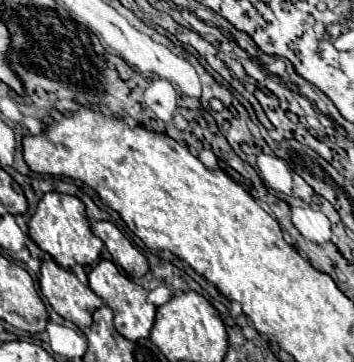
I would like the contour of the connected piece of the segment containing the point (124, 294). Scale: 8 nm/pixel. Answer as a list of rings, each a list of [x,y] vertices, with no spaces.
[[[100,260],[100,264],[88,274],[88,280],[90,280],[90,288],[100,298],[104,298],[104,302],[112,308],[114,326],[124,338],[140,340],[140,338],[150,336],[150,330],[152,330],[154,320],[156,320],[156,306],[152,302],[148,302],[148,290],[144,290],[134,280],[130,280],[126,274],[122,274],[116,268],[116,264],[110,260]]]

